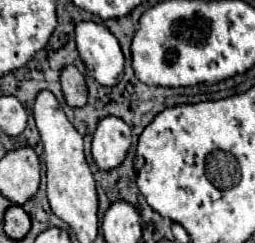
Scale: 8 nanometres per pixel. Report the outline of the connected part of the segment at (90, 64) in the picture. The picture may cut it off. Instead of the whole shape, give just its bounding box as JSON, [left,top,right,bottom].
[76,21,124,85]

